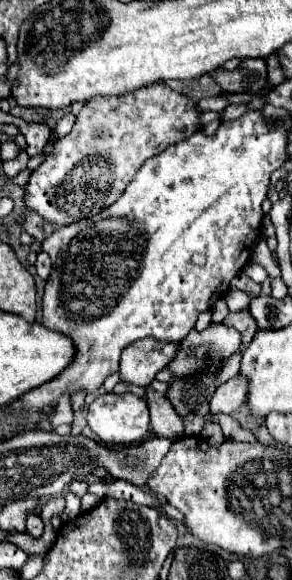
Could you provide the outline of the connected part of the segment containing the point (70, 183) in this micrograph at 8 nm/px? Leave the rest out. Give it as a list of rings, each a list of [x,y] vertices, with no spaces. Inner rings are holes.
[[[163,82],[115,98],[87,100],[73,130],[57,140],[53,152],[33,170],[23,202],[43,220],[59,226],[91,218],[123,194],[145,160],[193,136],[197,130],[199,110],[195,102]],[[149,96],[155,96],[155,100]]]

